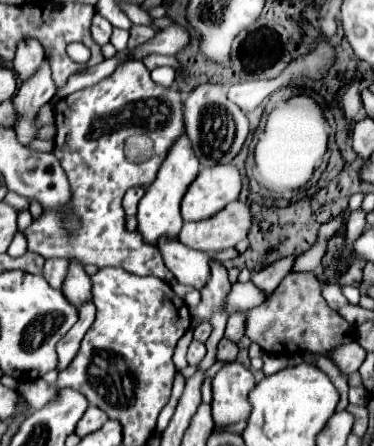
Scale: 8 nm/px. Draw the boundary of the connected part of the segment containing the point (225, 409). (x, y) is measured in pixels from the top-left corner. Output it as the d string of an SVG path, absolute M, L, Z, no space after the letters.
M238 362L226 364L212 380L212 418L216 428L226 428L248 420L252 404L248 400L254 388L254 374Z

